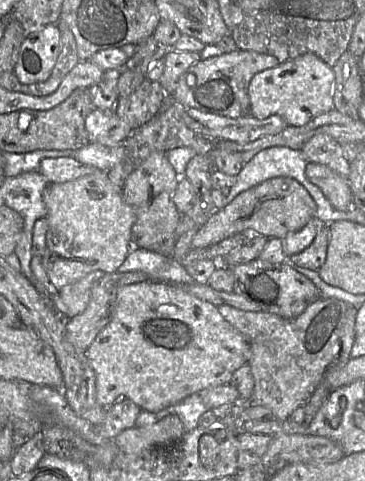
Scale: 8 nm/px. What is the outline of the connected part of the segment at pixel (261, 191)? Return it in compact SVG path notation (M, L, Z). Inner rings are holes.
M288 177L271 178L244 191L225 207L217 210L195 232L191 249L204 249L243 232L284 239L287 234L301 230L315 218L316 209L314 199L297 180Z

